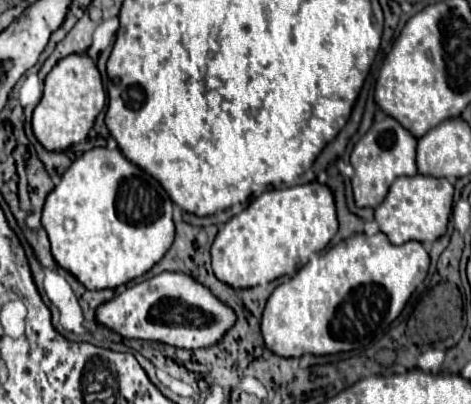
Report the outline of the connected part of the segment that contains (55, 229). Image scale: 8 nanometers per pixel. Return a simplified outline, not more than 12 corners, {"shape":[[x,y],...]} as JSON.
{"shape":[[120,149],[48,193],[56,263],[116,289],[174,241],[174,203]]}

